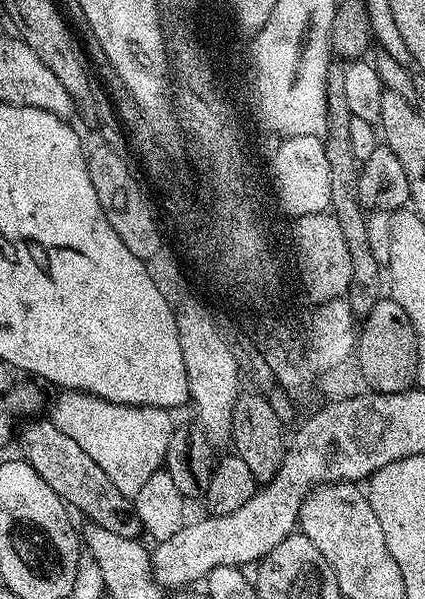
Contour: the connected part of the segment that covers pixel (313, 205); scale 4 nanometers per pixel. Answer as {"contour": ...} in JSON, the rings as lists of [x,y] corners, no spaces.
{"contour":[[[295,135],[282,139],[273,156],[273,184],[277,187],[277,200],[289,218],[328,212],[332,202],[331,170],[322,137]]]}

